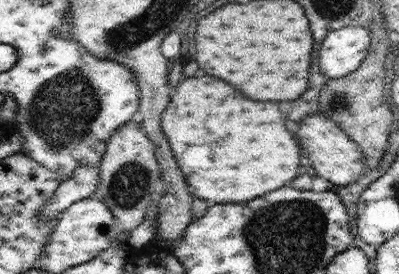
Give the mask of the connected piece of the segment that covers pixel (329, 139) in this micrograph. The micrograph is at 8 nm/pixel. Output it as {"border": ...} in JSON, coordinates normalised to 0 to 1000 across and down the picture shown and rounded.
{"border":[[[779,416],[754,438],[749,467],[749,504],[754,533],[779,584],[779,606],[789,613],[797,642],[810,642],[840,675],[872,675],[890,668],[915,628],[915,566],[905,562],[905,544],[885,507],[875,504],[865,482],[850,467],[835,438]]]}

